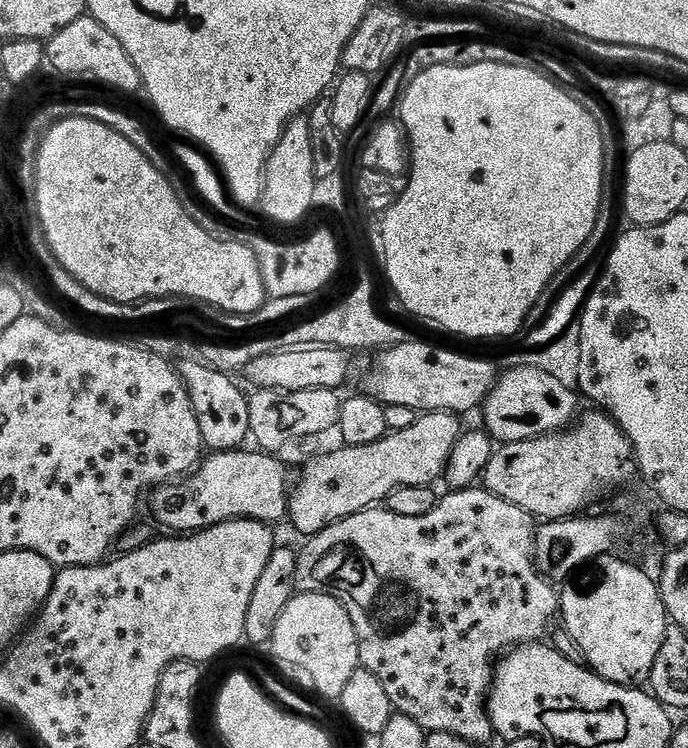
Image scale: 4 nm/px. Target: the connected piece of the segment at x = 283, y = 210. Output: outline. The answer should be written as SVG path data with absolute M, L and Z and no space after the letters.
M303 115L293 116L280 136L280 141L268 155L264 167L264 193L259 211L264 211L276 224L296 224L308 211L313 211L312 199L318 177L314 174L314 153L310 146L310 126Z

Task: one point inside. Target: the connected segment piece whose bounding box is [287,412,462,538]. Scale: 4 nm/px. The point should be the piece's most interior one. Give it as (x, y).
(350, 480)

